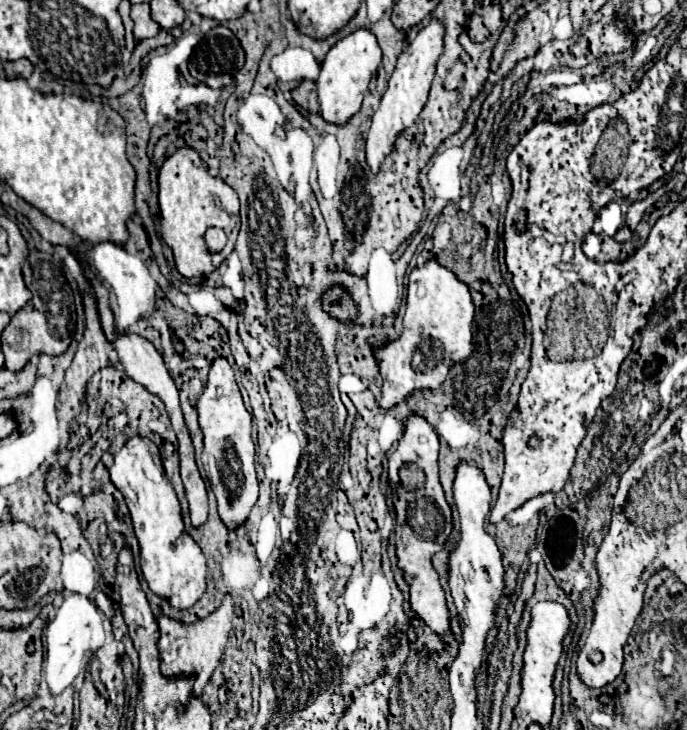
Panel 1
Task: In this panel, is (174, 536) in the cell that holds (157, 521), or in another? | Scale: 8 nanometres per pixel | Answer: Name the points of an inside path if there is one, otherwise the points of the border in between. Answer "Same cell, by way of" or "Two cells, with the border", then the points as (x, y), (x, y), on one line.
Same cell, by way of (166, 528)

